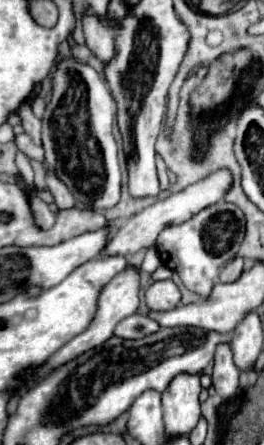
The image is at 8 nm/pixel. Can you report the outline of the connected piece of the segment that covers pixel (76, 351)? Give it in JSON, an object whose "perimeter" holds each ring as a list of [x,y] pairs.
{"perimeter":[[[125,267],[125,269],[123,269],[121,273],[117,273],[117,275],[105,285],[105,289],[101,291],[101,295],[99,295],[99,309],[97,309],[97,313],[95,313],[95,319],[93,319],[91,325],[87,327],[87,331],[83,331],[81,335],[77,335],[75,339],[71,339],[67,345],[63,345],[43,367],[37,369],[37,375],[39,375],[39,377],[45,377],[47,373],[51,373],[51,369],[57,369],[59,365],[75,359],[77,355],[81,355],[81,353],[85,353],[85,351],[89,351],[89,349],[93,349],[93,347],[99,347],[103,341],[107,341],[107,339],[113,337],[115,325],[117,325],[119,321],[123,321],[125,317],[137,313],[137,309],[139,309],[139,269],[135,269],[135,267]]]}

